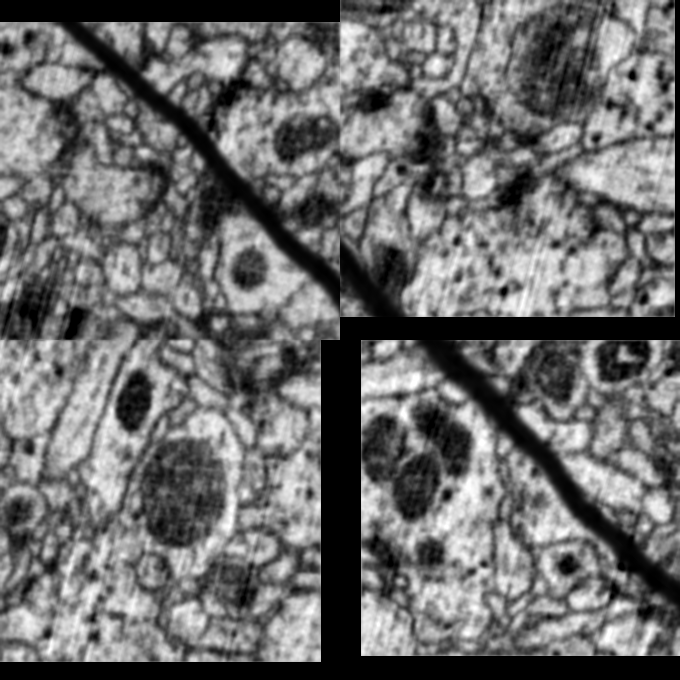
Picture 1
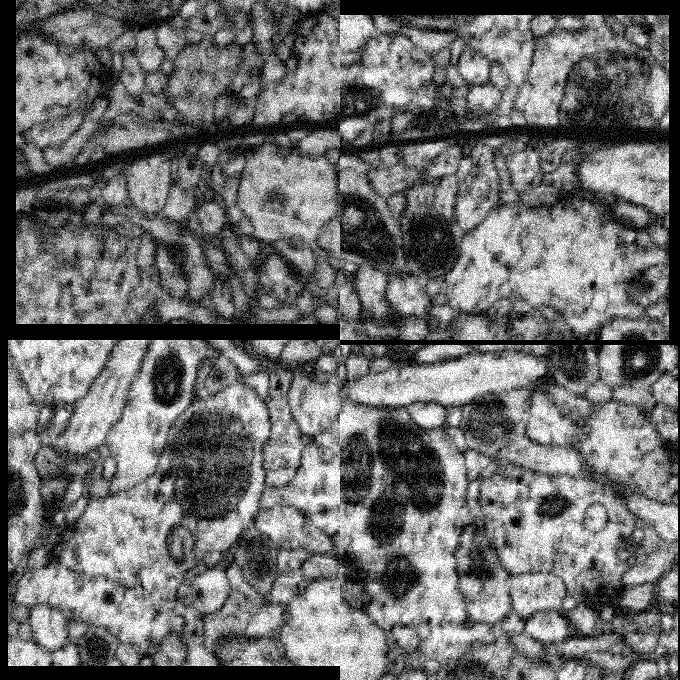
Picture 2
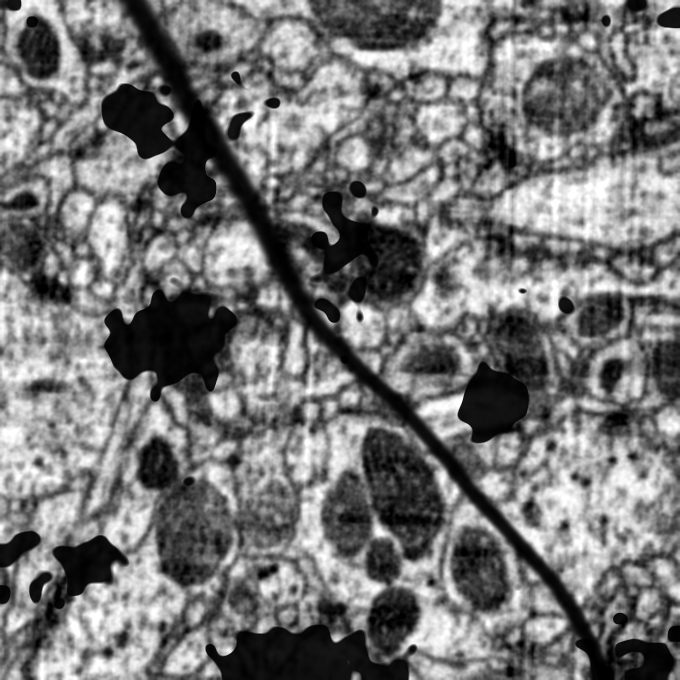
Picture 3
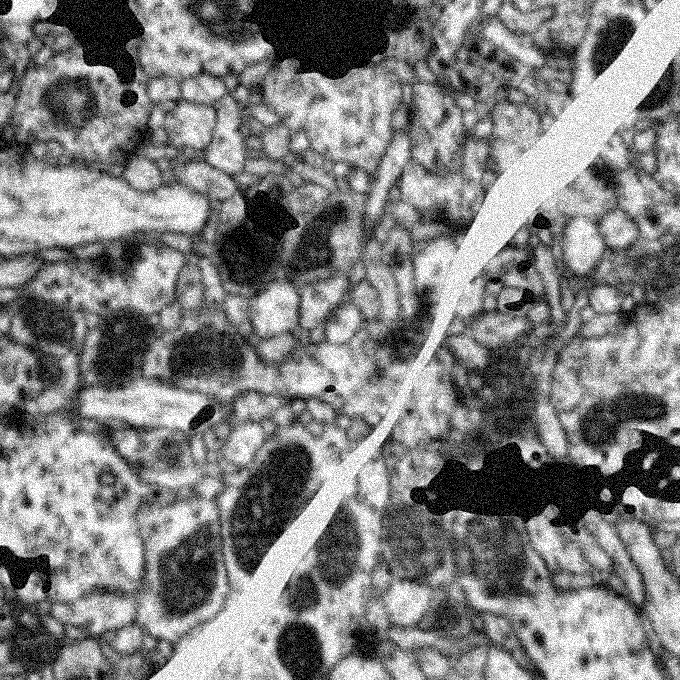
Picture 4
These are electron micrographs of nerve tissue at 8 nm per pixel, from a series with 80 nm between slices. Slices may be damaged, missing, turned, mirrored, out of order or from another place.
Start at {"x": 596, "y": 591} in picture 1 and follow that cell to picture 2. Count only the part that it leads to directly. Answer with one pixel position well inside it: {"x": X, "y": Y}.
{"x": 550, "y": 626}

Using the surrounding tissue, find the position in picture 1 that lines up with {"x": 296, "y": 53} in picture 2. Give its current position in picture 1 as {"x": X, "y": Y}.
{"x": 219, "y": 125}

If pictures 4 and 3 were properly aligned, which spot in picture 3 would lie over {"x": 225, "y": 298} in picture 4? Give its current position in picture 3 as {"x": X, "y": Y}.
{"x": 409, "y": 302}

